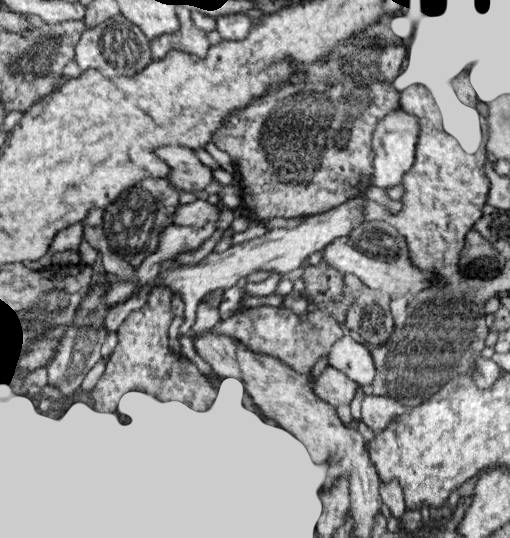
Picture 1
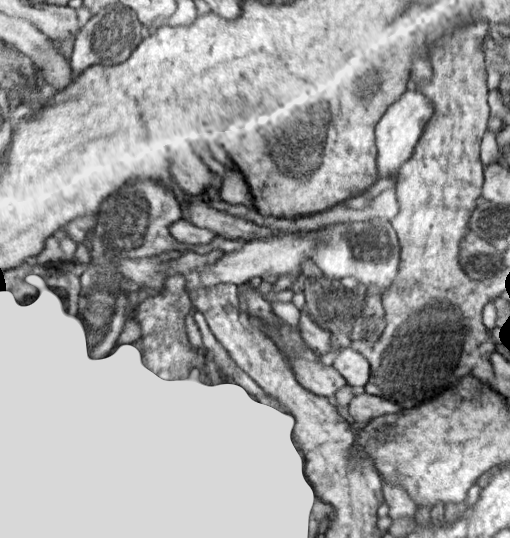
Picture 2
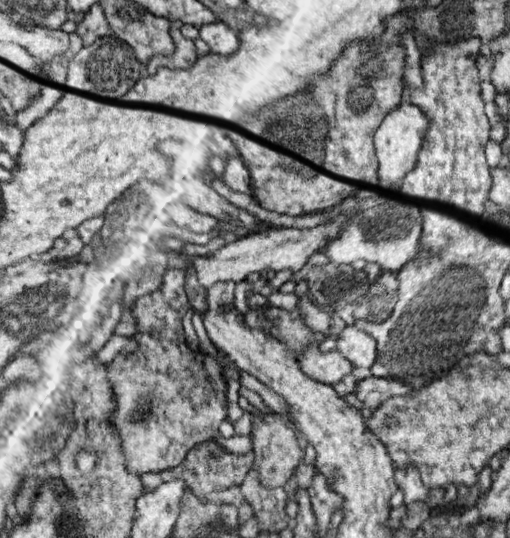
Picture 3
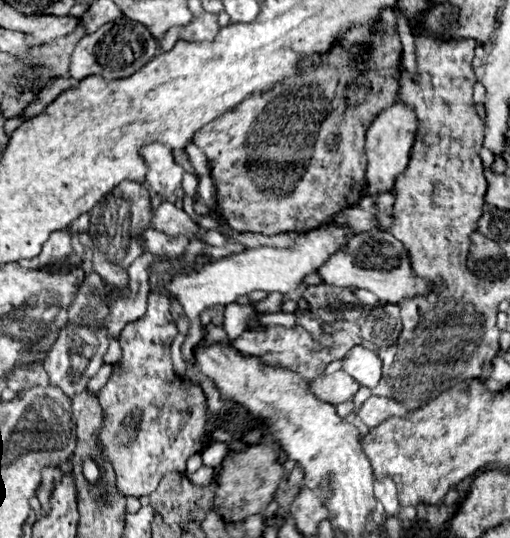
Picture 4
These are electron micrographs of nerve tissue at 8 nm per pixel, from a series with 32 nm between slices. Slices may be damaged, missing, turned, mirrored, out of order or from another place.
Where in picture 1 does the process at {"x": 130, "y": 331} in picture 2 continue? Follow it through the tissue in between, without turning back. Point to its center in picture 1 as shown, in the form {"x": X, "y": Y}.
{"x": 111, "y": 344}

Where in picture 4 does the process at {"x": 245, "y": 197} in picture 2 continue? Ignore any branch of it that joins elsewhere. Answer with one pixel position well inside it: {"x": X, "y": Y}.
{"x": 206, "y": 192}

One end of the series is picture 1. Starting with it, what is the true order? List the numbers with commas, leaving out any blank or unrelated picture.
1, 4, 3, 2

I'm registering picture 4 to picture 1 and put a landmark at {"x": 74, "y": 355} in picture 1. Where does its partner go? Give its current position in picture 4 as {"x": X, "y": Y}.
{"x": 72, "y": 360}

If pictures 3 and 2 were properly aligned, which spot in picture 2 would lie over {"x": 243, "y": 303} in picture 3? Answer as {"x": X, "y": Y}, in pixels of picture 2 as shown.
{"x": 245, "y": 306}

